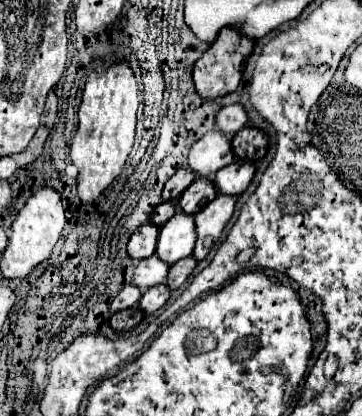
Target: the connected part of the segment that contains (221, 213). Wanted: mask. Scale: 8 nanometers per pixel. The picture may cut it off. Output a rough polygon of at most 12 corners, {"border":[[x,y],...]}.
{"border":[[217,195],[195,215],[193,257],[203,261],[235,211],[235,197]]}

